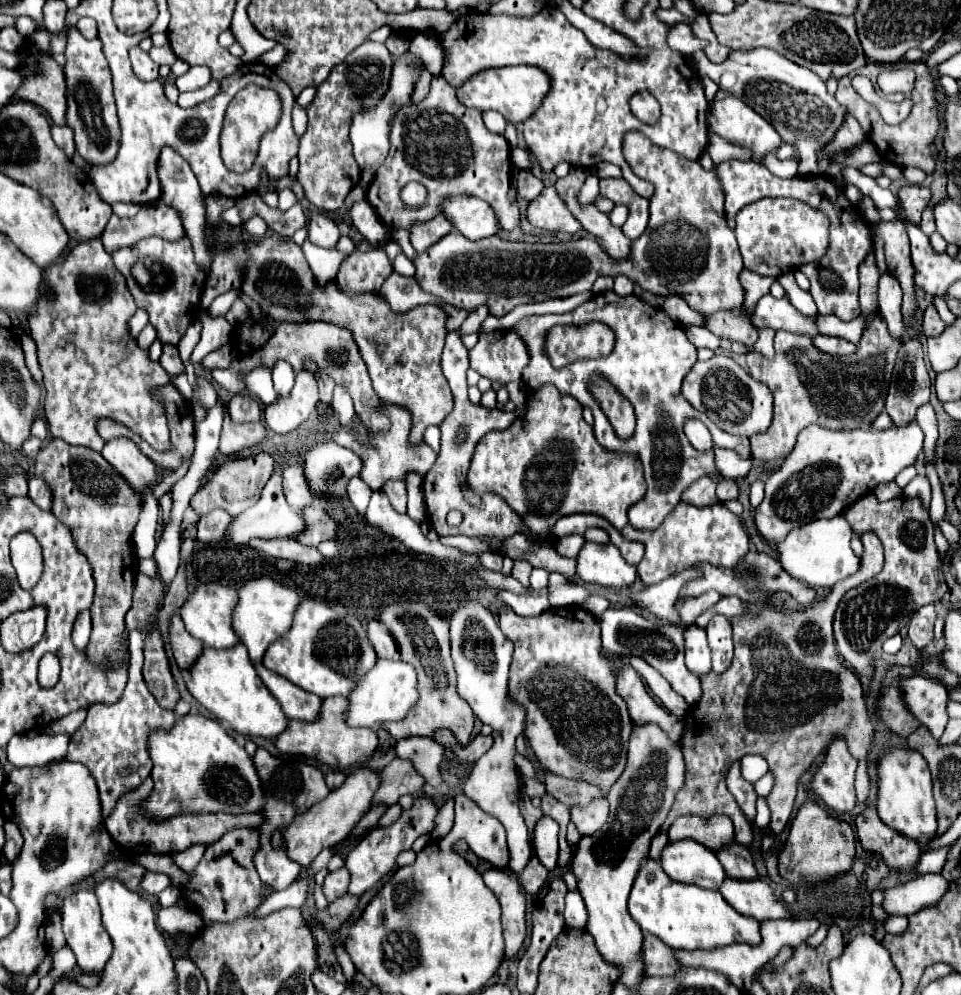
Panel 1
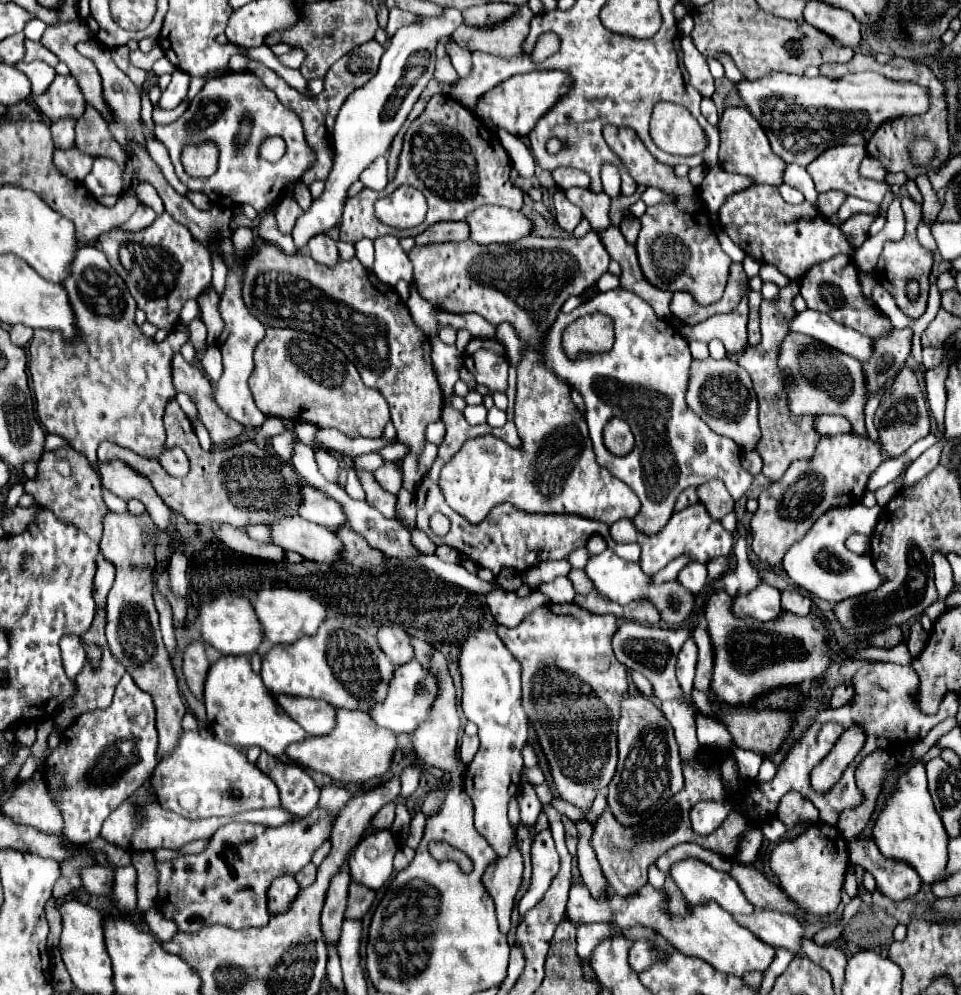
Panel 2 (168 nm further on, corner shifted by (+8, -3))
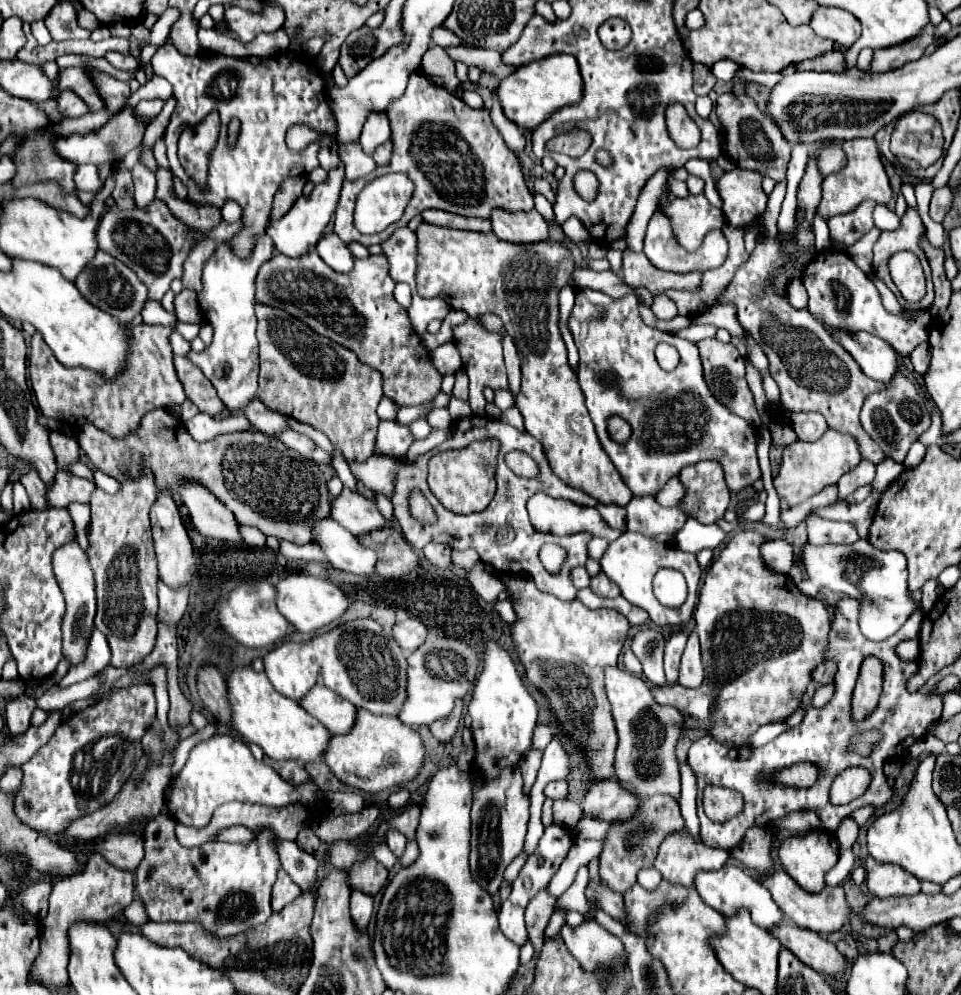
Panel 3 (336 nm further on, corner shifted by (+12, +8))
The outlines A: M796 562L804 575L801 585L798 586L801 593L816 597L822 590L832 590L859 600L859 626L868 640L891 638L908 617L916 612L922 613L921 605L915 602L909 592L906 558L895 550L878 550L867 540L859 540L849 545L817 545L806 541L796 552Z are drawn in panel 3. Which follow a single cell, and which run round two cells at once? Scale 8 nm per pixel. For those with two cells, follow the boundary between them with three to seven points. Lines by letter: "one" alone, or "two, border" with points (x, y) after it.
A: one

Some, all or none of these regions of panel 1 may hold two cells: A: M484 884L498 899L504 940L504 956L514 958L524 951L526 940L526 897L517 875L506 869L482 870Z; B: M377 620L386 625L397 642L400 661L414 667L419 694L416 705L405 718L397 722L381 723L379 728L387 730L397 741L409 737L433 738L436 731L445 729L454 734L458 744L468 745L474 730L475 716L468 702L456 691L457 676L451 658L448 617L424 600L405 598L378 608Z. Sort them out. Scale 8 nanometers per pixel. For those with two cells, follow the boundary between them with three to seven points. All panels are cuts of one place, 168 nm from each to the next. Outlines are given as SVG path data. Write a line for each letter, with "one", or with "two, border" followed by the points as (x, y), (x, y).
A: one
B: one

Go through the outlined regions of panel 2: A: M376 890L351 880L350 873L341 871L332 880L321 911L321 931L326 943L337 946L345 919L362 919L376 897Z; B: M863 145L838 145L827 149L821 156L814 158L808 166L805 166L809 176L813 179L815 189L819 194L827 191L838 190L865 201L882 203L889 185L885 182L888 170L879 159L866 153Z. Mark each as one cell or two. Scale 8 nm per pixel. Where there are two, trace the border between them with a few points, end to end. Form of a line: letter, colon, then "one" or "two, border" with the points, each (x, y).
A: two, border (351, 880), (348, 885), (344, 910), (345, 918)
B: two, border (866, 153), (859, 162), (858, 171), (863, 176), (884, 182)

